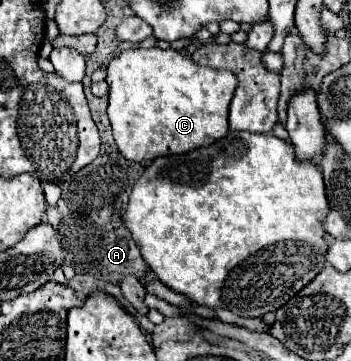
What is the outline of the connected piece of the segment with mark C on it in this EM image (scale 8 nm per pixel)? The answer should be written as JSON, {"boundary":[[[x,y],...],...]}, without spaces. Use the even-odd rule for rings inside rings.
{"boundary":[[[131,48],[131,50],[123,50],[119,58],[113,58],[109,62],[107,82],[109,82],[109,108],[107,108],[107,114],[109,114],[111,126],[113,126],[113,138],[115,138],[115,144],[117,144],[119,152],[131,162],[151,162],[151,160],[155,160],[159,156],[185,154],[185,152],[201,148],[201,146],[211,146],[215,140],[225,138],[227,132],[229,132],[229,122],[227,122],[229,104],[231,104],[231,98],[233,98],[235,88],[237,88],[237,78],[229,70],[215,70],[215,68],[209,68],[209,66],[199,66],[191,58],[187,58],[181,52],[171,50],[171,48],[169,50],[161,50],[161,48]]]}

